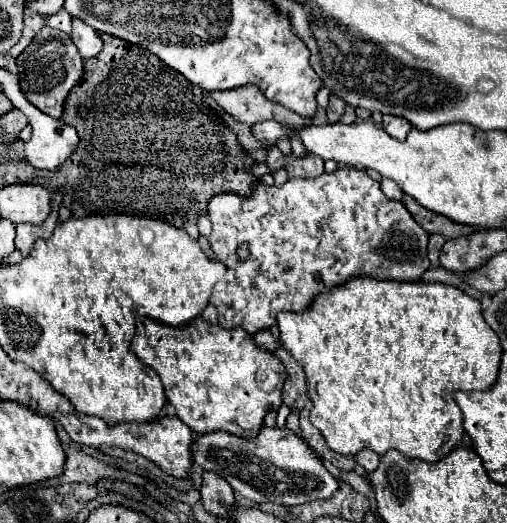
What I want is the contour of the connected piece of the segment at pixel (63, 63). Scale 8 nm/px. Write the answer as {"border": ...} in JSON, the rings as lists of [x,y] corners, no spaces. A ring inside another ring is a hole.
{"border":[[[44,25],[34,39],[30,41],[30,45],[18,55],[16,59],[18,65],[18,77],[20,77],[20,89],[24,93],[24,97],[36,105],[42,113],[60,119],[62,109],[64,109],[64,101],[70,93],[70,89],[78,83],[78,79],[84,73],[84,61],[76,49],[76,45],[72,43],[70,35],[52,29],[48,25]]]}

